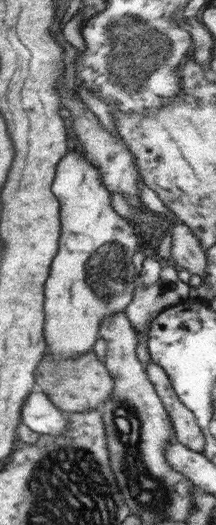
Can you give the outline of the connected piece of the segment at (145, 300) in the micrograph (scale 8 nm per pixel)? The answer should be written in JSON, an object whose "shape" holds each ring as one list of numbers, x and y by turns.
{"shape":[[166,256,166,264,162,264,162,270,156,282,147,285,138,278,131,303,123,310,131,322,131,325,135,328,138,339,140,338,140,332,146,328,146,324,149,323,150,328,150,322,152,322,164,308,171,307,172,304,178,304,180,300,188,298,191,286,180,281,177,271,178,268,176,264,170,264,170,260,168,260,168,256]]}

